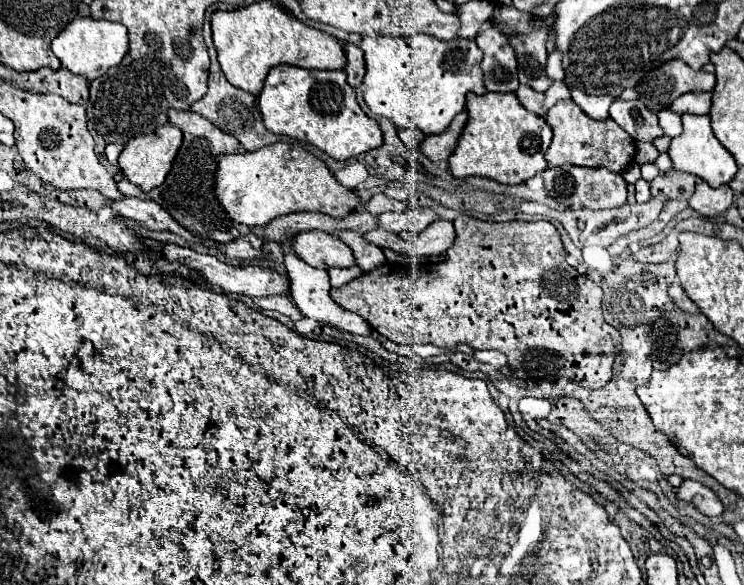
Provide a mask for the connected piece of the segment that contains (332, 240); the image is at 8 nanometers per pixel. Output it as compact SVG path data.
M301 231L293 237L293 251L307 265L319 269L331 267L353 267L355 259L339 237L325 231Z

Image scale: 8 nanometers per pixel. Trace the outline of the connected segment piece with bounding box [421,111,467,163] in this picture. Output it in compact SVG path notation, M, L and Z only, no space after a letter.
M467 111L459 113L453 123L449 125L447 131L439 133L439 135L427 135L423 145L421 145L421 151L433 161L433 163L443 163L451 157L451 153L455 151L457 143L459 143L459 137L465 129L465 123L467 123Z

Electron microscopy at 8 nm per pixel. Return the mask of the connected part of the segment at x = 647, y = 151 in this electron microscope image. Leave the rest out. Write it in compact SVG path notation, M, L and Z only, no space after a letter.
M637 143L635 147L635 163L637 165L645 165L645 163L653 163L657 159L659 151L655 149L653 143Z

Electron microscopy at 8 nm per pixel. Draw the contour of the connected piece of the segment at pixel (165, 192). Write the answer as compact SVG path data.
M169 111L169 123L173 123L175 127L179 127L183 131L183 143L179 147L173 169L169 171L165 183L149 193L143 193L137 185L133 185L129 179L123 177L117 183L117 189L129 197L141 197L141 199L147 197L147 199L157 201L185 229L193 231L195 235L199 235L203 239L213 239L213 241L235 239L239 235L239 231L235 229L231 217L227 215L227 211L219 205L219 201L215 197L215 173L217 173L217 157L221 153L237 153L241 147L239 141L233 135L223 133L211 121L207 121L205 117L201 117L193 111L187 111L187 113Z

